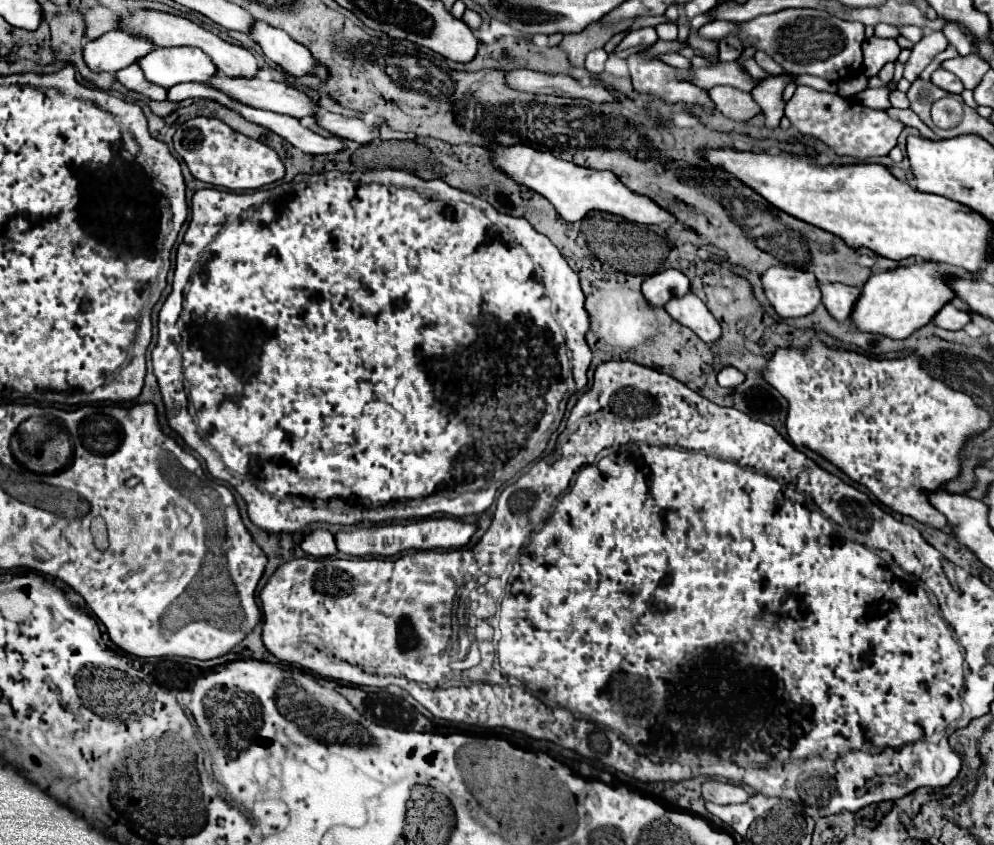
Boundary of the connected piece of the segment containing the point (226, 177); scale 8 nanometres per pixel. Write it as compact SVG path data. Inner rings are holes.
M197 116L183 122L173 136L173 148L185 160L197 180L229 190L257 190L281 180L285 174L283 162L269 146L229 128L219 118Z

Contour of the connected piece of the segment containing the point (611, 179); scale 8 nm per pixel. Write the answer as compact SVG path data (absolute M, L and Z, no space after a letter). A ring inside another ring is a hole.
M517 144L515 148L491 146L491 150L495 154L495 158L493 158L495 166L499 166L507 176L517 180L519 184L545 196L557 208L561 218L565 218L567 222L577 222L587 212L601 210L601 212L617 214L617 216L621 216L629 222L637 222L637 224L649 224L649 226L665 224L665 222L677 224L677 218L671 212L667 212L665 208L655 204L649 196L629 190L613 172L599 172L599 170L583 168L583 166L559 160L551 152L539 152L525 144Z

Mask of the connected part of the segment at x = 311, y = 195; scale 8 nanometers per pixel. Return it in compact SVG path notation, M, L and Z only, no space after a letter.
M393 168L369 170L369 172L355 172L353 178L333 178L333 180L329 180L327 176L317 174L317 176L309 176L309 180L279 184L273 190L257 190L257 192L235 194L235 192L219 190L219 188L203 188L203 190L197 190L193 194L191 222L189 222L189 228L183 236L183 242L177 248L177 266L175 266L175 276L173 276L173 290L167 296L167 300L165 300L161 312L159 312L159 336L157 336L157 344L153 348L153 372L157 376L157 382L159 382L165 406L167 406L169 426L195 452L199 452L199 456L207 462L207 468L215 478L225 480L227 484L231 484L243 496L243 500L247 502L247 512L249 512L251 522L255 526L267 530L267 532L287 532L287 534L291 534L291 532L303 530L311 522L327 522L327 524L357 524L357 522L365 522L365 520L369 520L369 522L389 522L389 520L399 520L399 518L428 518L437 513L461 518L461 516L467 516L468 514L485 512L495 500L497 486L503 486L515 474L521 474L523 468L529 462L533 462L541 456L541 452L545 450L551 434L559 428L559 424L563 420L563 412L565 412L563 404L567 404L567 398L573 392L583 390L585 384L587 384L585 374L587 374L587 368L591 364L591 348L589 348L585 336L589 332L589 326L591 326L591 318L585 310L585 296L581 292L577 272L573 272L569 268L569 264L559 254L559 250L551 244L551 240L545 234L537 232L525 218L513 218L513 216L507 216L507 214L499 214L487 202L483 202L483 200L479 200L471 194L465 194L463 190L451 188L447 182L443 182L439 178L423 180L423 178L419 178L411 172L405 172L405 170L393 170Z

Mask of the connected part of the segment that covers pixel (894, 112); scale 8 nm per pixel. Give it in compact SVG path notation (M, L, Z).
M887 108L885 110L891 118L895 118L895 120L899 120L899 122L903 122L903 124L909 124L909 126L915 126L917 130L919 130L919 134L921 136L925 136L925 134L935 134L933 130L929 130L921 120L919 120L919 116L913 112L913 110L899 110L899 108Z

